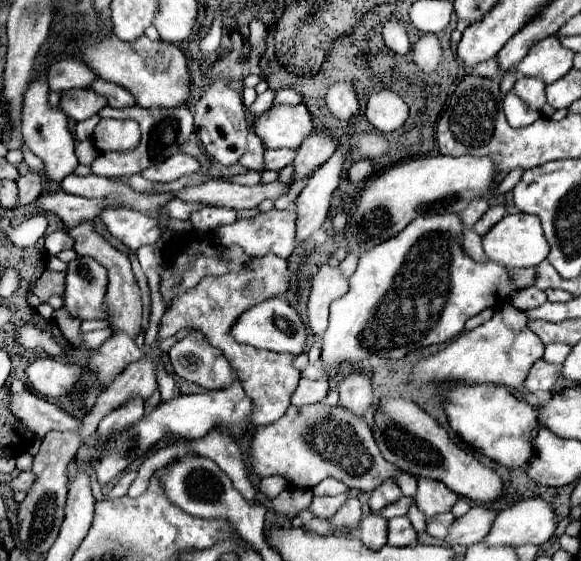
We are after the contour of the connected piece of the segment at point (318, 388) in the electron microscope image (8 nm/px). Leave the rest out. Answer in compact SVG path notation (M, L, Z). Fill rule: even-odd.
M302 377L294 395L292 395L292 403L294 405L308 405L314 401L322 401L326 397L326 393L328 393L328 381L326 379L312 381L312 379Z

